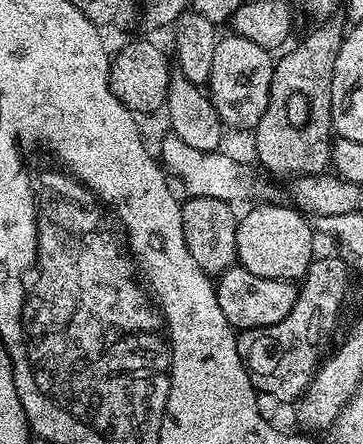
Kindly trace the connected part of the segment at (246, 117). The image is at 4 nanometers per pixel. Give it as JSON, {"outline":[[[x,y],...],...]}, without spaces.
{"outline":[[[233,33],[226,35],[219,38],[215,47],[208,91],[223,126],[251,131],[262,119],[268,105],[274,59],[269,50],[259,47],[250,39]]]}

